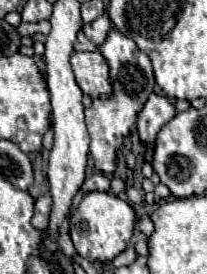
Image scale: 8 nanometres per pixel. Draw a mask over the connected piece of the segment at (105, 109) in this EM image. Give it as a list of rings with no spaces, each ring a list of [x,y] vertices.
[[[117,28],[109,30],[99,50],[107,58],[109,68],[111,68],[109,74],[111,74],[111,84],[113,84],[113,96],[107,100],[93,100],[93,106],[85,108],[85,122],[91,134],[91,156],[93,156],[95,166],[105,174],[113,174],[117,148],[129,136],[129,130],[133,128],[139,110],[147,102],[149,94],[153,92],[155,76],[153,76],[153,66],[151,66],[149,56],[145,52],[139,52],[137,44],[129,36],[121,34]]]

